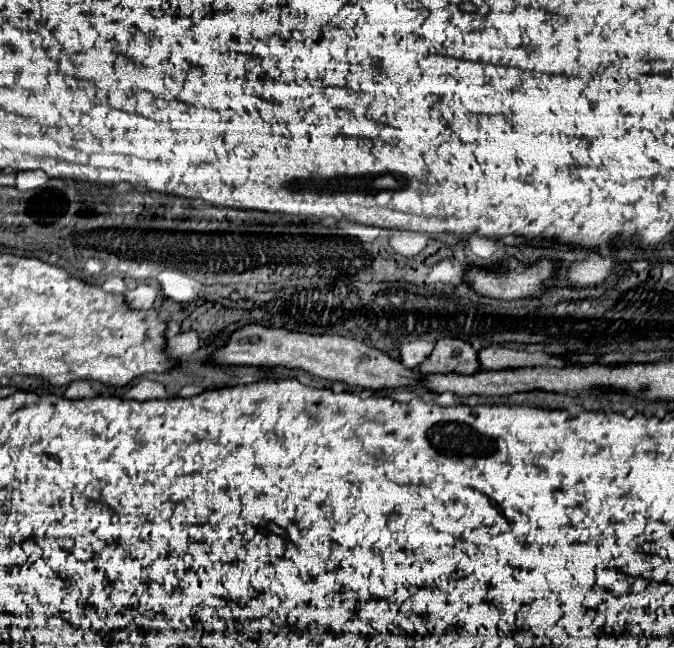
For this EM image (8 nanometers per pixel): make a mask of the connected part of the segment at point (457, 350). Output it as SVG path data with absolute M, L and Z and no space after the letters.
M454 338L438 340L432 354L420 366L422 374L438 374L438 372L474 374L478 370L480 370L478 352L468 342Z

